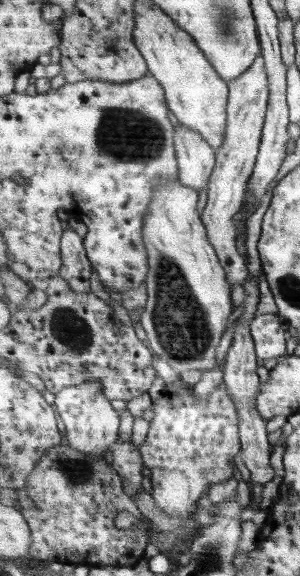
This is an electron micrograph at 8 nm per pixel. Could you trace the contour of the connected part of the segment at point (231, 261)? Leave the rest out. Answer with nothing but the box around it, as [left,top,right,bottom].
[201,53,270,285]

